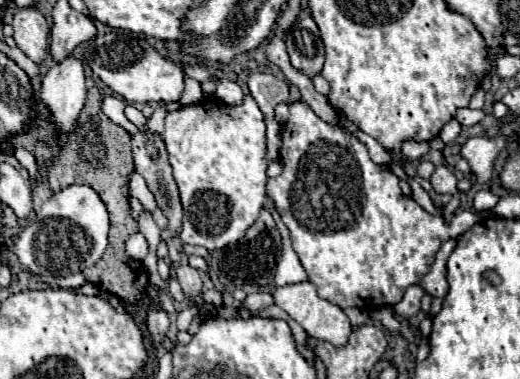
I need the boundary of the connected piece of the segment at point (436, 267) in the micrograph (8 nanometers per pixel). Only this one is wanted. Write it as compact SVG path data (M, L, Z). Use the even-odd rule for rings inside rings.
M447 240L445 244L441 244L439 252L437 252L437 258L429 270L429 274L421 280L421 288L431 294L431 296L437 296L437 298L443 298L445 292L447 292L447 278L445 278L445 264L447 264L447 258L451 254L451 250L455 248L455 240Z

